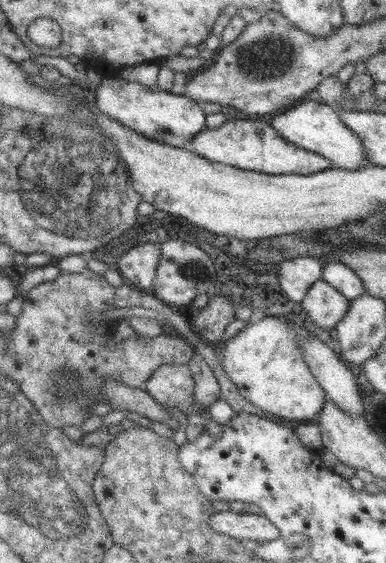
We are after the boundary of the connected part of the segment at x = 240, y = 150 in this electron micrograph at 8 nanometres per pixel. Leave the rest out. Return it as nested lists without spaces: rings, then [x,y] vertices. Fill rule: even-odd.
[[[263,118],[251,121],[247,119],[231,119],[217,129],[201,130],[189,141],[189,147],[197,155],[212,162],[238,167],[244,170],[255,170],[271,175],[311,175],[333,167],[328,159],[307,151],[287,141],[277,134],[277,130]]]

